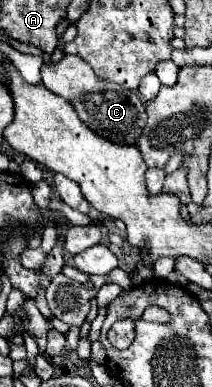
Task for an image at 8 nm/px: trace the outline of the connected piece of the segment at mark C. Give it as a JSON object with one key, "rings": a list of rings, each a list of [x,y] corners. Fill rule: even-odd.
{"rings":[[[64,55],[58,63],[42,65],[42,83],[48,91],[64,97],[92,131],[114,143],[136,143],[146,125],[146,109],[140,95],[122,89],[118,83],[98,79],[92,67],[78,55]]]}

